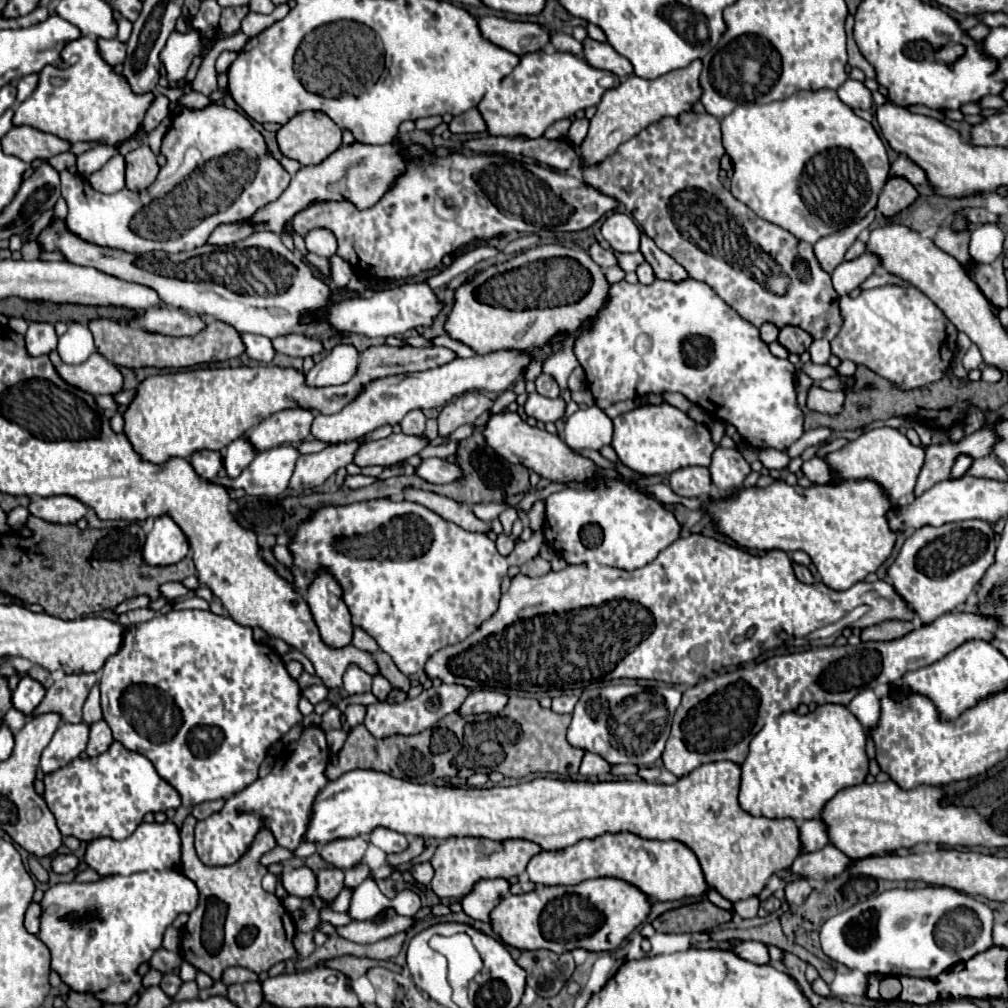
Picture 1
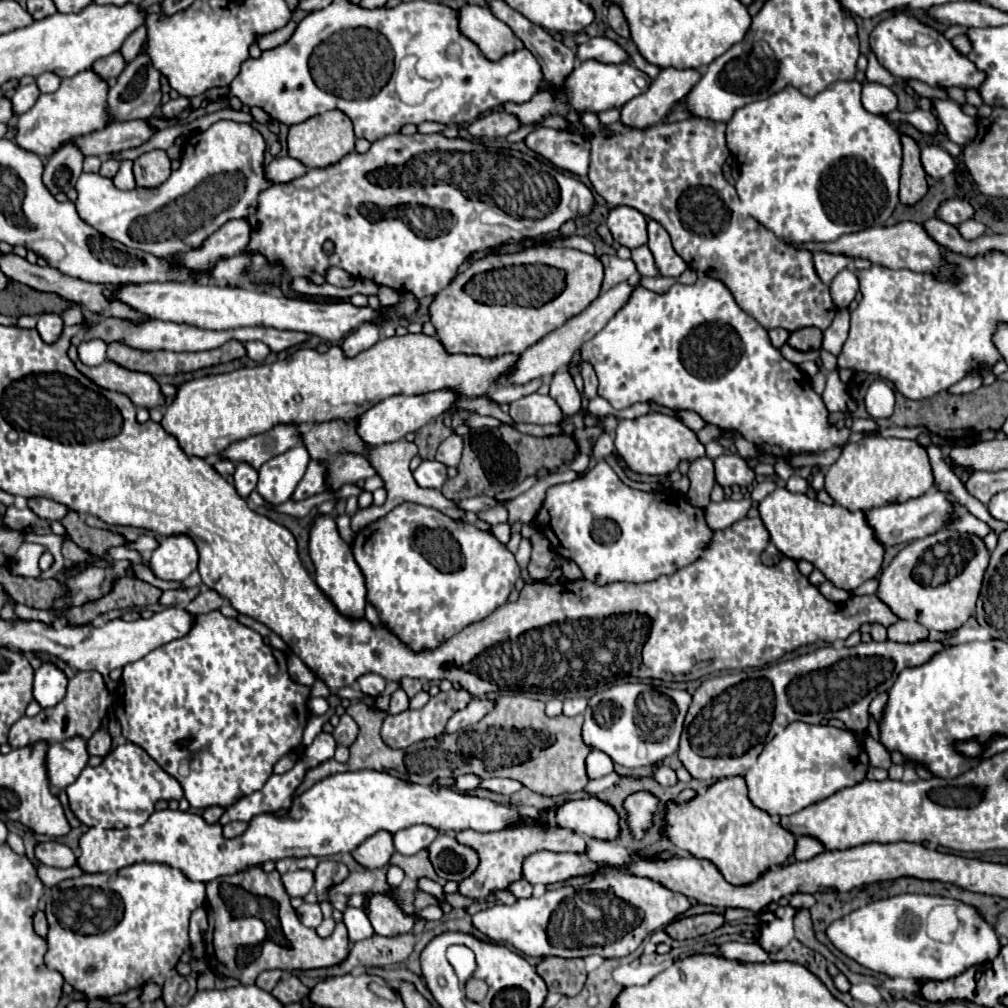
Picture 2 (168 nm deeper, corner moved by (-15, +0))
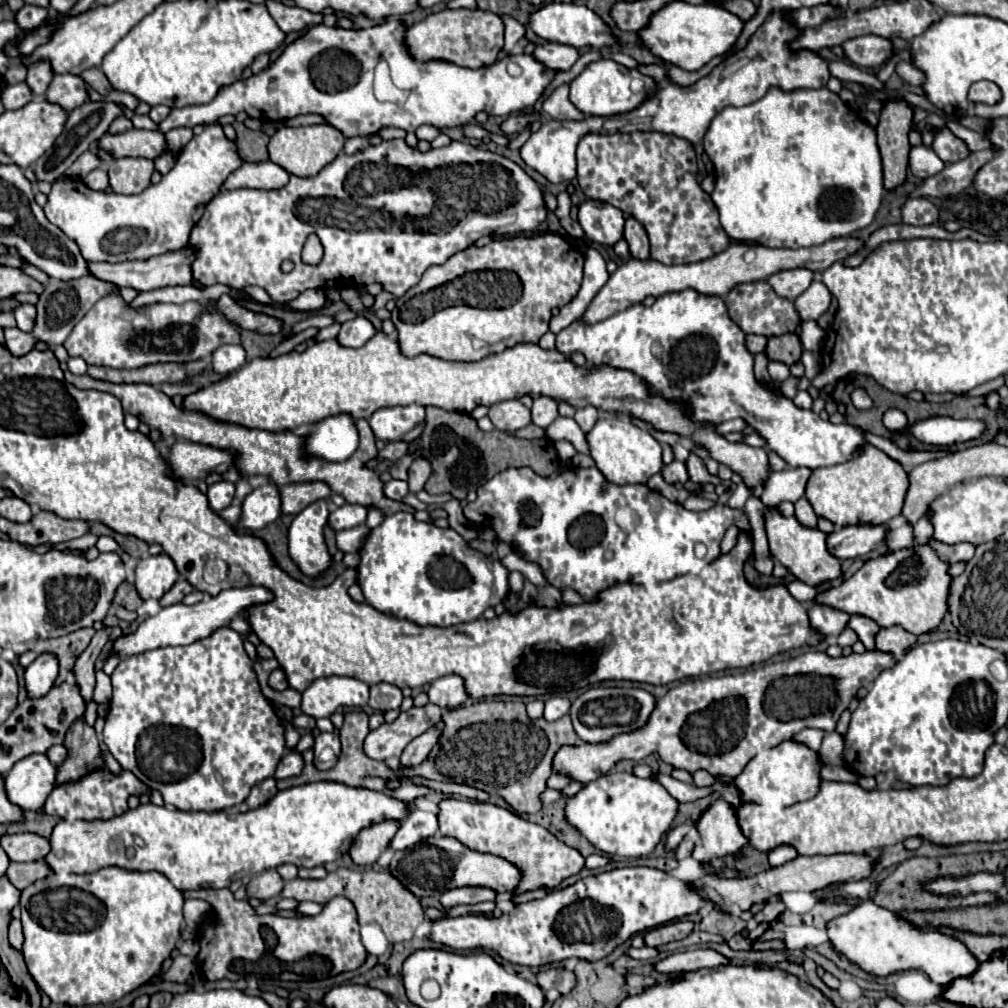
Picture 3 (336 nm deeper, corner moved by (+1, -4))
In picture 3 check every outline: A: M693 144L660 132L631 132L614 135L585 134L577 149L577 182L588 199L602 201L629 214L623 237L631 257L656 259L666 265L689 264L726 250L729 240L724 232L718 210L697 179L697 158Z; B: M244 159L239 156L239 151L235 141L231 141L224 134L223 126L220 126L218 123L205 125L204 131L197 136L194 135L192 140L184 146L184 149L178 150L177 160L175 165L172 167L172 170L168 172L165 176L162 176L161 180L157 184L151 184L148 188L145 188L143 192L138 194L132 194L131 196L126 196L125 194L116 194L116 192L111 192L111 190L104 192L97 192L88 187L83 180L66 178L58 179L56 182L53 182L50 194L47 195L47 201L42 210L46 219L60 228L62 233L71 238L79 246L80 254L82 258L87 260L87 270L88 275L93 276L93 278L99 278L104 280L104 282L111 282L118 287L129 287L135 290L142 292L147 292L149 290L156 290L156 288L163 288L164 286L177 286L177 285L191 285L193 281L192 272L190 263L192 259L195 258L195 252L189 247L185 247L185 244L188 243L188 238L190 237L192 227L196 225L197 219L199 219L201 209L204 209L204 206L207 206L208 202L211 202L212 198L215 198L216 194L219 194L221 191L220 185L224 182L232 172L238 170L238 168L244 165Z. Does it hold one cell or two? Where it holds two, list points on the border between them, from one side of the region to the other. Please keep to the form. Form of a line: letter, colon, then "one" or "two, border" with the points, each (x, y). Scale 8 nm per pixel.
A: two, border (630, 217), (633, 217), (645, 231), (649, 244), (650, 258)
B: two, border (184, 247), (182, 246), (145, 260), (125, 260), (119, 262), (87, 261)

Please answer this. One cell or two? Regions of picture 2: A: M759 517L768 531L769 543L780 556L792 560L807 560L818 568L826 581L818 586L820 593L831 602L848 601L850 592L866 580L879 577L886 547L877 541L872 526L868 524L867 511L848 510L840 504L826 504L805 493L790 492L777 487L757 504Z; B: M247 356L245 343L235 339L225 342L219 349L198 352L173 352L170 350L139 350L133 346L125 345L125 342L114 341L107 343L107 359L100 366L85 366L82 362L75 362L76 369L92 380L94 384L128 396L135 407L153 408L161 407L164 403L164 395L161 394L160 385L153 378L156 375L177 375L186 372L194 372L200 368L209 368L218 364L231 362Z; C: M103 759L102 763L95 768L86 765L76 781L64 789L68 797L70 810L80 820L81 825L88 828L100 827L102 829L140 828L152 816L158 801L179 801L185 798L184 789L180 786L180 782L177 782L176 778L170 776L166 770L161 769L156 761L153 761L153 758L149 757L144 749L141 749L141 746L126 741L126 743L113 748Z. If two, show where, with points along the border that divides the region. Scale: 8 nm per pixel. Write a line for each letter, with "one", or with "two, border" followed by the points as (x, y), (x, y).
A: two, border (827, 580), (838, 587), (849, 593)
B: two, border (107, 359), (111, 359), (129, 369), (149, 373), (152, 376)
C: one

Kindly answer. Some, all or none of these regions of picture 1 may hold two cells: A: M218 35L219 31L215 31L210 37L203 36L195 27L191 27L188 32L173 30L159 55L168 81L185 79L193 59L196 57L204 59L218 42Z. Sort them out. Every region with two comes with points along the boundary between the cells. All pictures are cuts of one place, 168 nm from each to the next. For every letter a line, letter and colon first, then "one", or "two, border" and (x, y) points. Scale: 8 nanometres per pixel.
A: one

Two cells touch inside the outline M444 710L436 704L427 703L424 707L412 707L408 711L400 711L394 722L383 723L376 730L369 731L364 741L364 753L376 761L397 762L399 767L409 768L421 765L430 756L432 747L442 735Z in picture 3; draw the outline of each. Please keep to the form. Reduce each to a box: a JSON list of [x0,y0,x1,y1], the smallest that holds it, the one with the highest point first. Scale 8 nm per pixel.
[[363,703,443,762],[397,722,443,768]]

